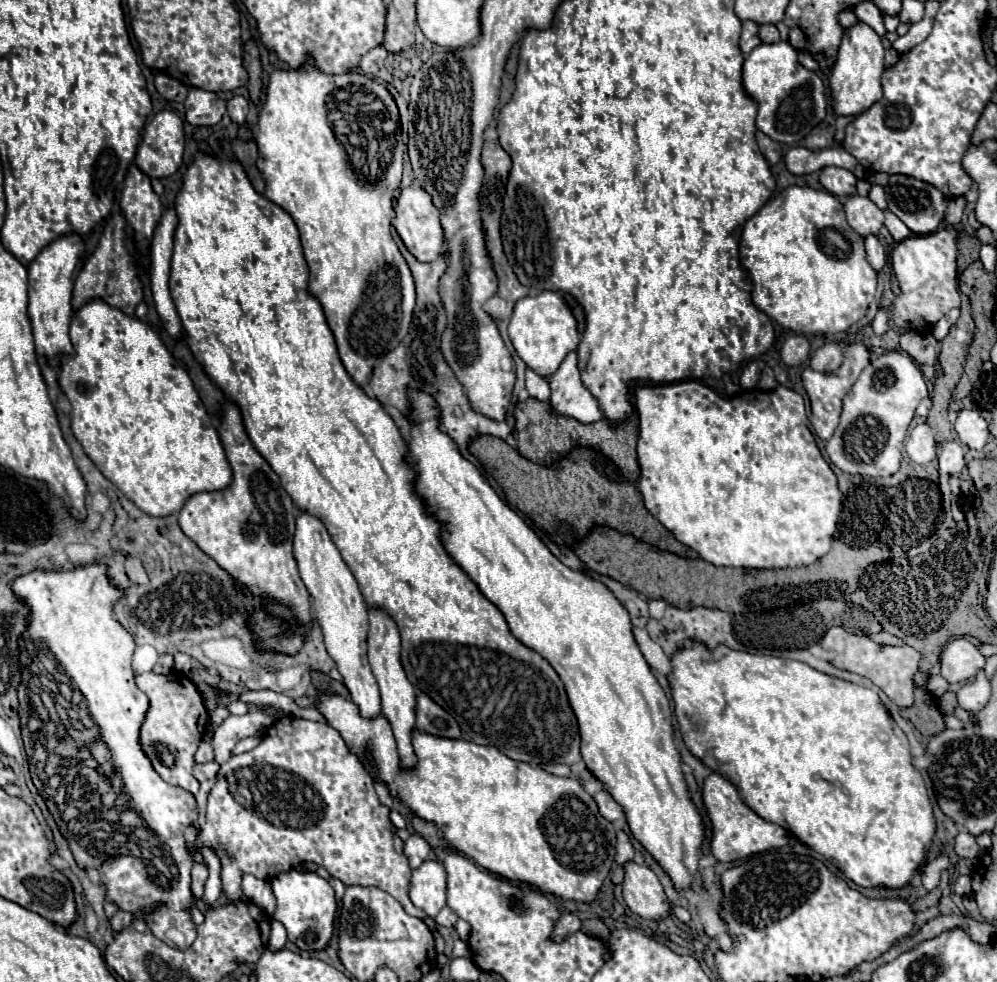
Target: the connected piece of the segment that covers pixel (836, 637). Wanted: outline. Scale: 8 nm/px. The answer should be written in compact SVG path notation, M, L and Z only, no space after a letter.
M830 628L824 638L822 638L822 646L826 650L836 650L836 658L832 660L834 666L842 668L842 670L854 670L856 674L862 674L866 678L870 678L890 700L894 700L898 706L912 706L914 702L914 692L912 692L912 680L916 674L916 650L910 646L880 646L876 642L872 642L866 636L856 636L846 632L844 628Z

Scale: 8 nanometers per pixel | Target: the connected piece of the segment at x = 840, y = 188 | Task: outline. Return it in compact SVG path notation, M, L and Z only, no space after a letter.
M826 166L820 172L820 184L834 196L852 196L852 194L856 194L856 182L858 182L858 178L846 168Z

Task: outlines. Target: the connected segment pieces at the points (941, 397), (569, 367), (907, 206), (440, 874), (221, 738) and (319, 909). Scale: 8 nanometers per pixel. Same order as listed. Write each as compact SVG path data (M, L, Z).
M958 318L958 322L950 328L950 334L942 340L942 348L940 348L940 364L942 364L942 372L938 376L938 380L934 382L934 390L932 390L932 408L928 412L928 426L934 430L934 438L936 442L946 442L950 438L952 432L952 424L948 422L948 406L952 400L952 390L958 384L962 372L964 372L964 362L966 362L966 354L968 354L968 346L972 342L972 332L974 332L974 322L972 318Z
M570 352L550 378L550 406L554 412L574 418L582 424L602 420L602 412L594 396L584 388L578 372L576 352Z
M892 174L888 178L888 184L884 186L888 208L914 232L914 234L932 234L938 230L944 218L944 210L948 206L946 196L934 188L932 184L926 184L922 180L904 176L904 174Z
M426 860L420 868L412 870L408 896L416 908L432 918L446 906L446 876L438 860Z
M260 708L258 710L250 710L244 716L228 716L214 732L214 754L216 754L216 762L224 764L230 756L234 746L248 736L258 734L260 726L270 726L274 720L270 716L266 716Z
M288 870L288 872L278 874L272 880L272 890L278 902L274 920L286 926L288 940L294 942L304 952L326 948L332 936L332 924L334 924L334 914L336 914L336 898L328 880L320 878L314 872Z

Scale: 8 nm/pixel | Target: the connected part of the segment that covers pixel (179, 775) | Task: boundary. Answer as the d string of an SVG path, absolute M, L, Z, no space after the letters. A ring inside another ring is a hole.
M146 672L136 676L136 684L150 698L150 710L144 720L144 728L140 730L140 742L144 744L144 752L152 760L156 772L170 784L180 786L192 794L198 792L198 780L192 776L194 754L198 744L206 734L206 706L200 690L182 674L172 672L168 676Z

